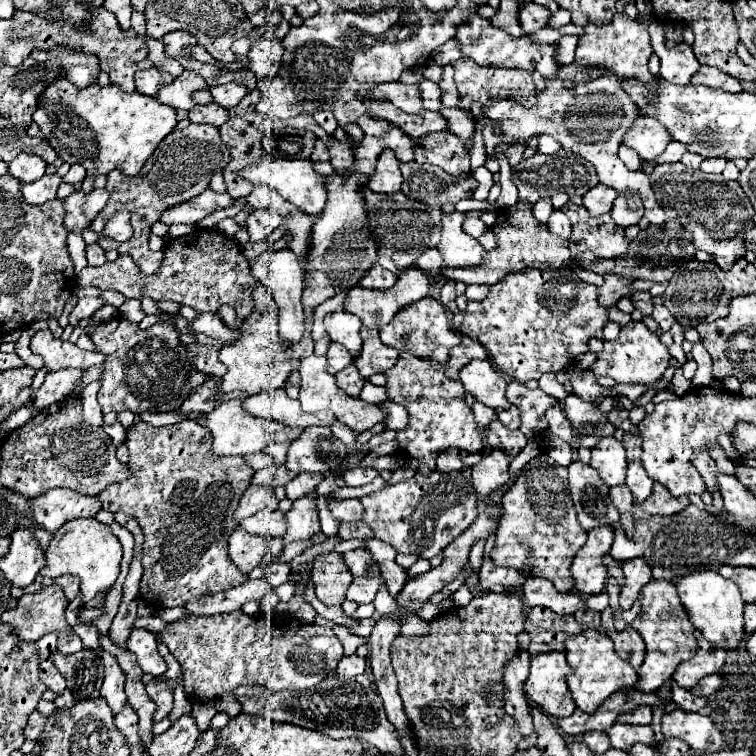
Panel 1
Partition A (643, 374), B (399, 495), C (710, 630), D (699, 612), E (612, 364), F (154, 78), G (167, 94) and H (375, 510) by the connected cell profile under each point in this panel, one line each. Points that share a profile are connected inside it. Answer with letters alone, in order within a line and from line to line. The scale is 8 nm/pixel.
A E
B H
C D
F
G

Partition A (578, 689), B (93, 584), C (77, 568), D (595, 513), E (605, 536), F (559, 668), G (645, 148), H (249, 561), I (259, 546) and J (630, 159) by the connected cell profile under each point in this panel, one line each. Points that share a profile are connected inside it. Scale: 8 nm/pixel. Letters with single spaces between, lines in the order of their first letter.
A
B C
D
E
F
G
H I
J

